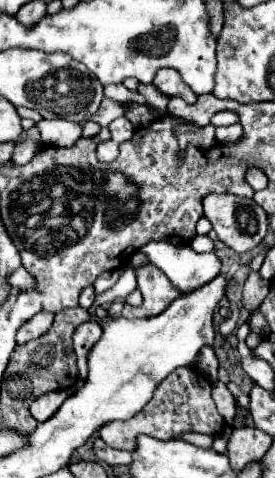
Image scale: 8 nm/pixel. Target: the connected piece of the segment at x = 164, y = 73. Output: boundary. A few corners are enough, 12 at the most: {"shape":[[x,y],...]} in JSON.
{"shape":[[173,69],[155,75],[155,87],[167,97],[195,103],[197,95]]}

